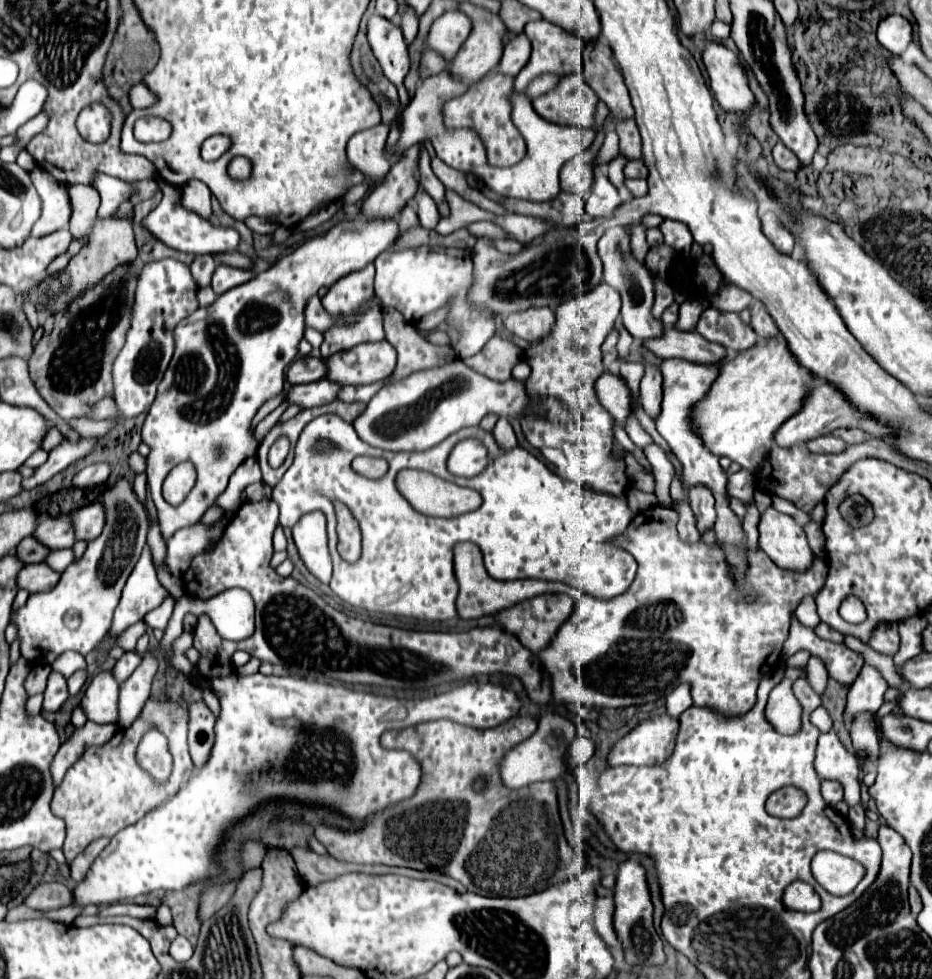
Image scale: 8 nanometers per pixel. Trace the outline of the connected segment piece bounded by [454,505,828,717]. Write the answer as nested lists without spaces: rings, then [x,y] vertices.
[[[650,507],[648,511],[642,511],[642,515],[636,515],[632,519],[632,523],[628,525],[628,529],[616,539],[616,545],[624,551],[632,551],[632,557],[636,559],[638,563],[638,573],[632,581],[632,585],[628,587],[626,593],[618,595],[618,597],[612,597],[612,599],[598,599],[598,597],[592,597],[568,583],[562,583],[562,581],[542,581],[542,579],[516,579],[516,581],[496,581],[492,579],[486,569],[484,569],[484,563],[482,563],[482,553],[480,549],[476,549],[476,545],[472,543],[460,543],[456,545],[454,549],[454,575],[456,575],[456,581],[460,585],[460,593],[458,593],[458,599],[456,599],[456,609],[458,609],[458,615],[462,619],[476,619],[476,617],[482,617],[482,615],[490,615],[490,613],[498,613],[506,607],[512,607],[518,603],[518,597],[528,597],[528,591],[560,591],[560,593],[566,593],[574,599],[574,613],[570,617],[570,621],[566,621],[562,627],[560,627],[560,633],[554,637],[554,645],[550,645],[548,649],[544,649],[544,653],[538,655],[540,663],[546,667],[546,671],[552,675],[552,691],[554,691],[554,699],[556,703],[580,703],[580,705],[598,705],[598,707],[614,707],[614,709],[624,709],[624,707],[632,707],[632,705],[644,705],[648,701],[658,701],[662,699],[664,695],[672,693],[678,685],[682,683],[688,683],[694,691],[696,691],[696,705],[707,706],[714,711],[724,715],[725,717],[732,715],[742,715],[748,712],[756,702],[756,692],[760,679],[769,673],[772,673],[775,669],[775,665],[778,666],[781,659],[781,651],[786,637],[788,637],[788,629],[790,629],[790,613],[792,609],[796,609],[796,605],[800,603],[800,599],[808,593],[818,593],[826,581],[826,575],[828,575],[828,565],[824,559],[820,557],[812,557],[812,565],[804,571],[788,571],[788,569],[780,569],[762,549],[750,549],[744,545],[744,551],[746,551],[746,563],[748,563],[748,569],[744,571],[742,579],[738,581],[734,575],[732,575],[732,565],[726,561],[724,557],[724,549],[720,549],[718,543],[712,543],[712,545],[706,545],[704,541],[698,541],[698,543],[684,543],[680,541],[678,537],[678,531],[676,531],[676,521],[678,521],[678,513],[674,509],[668,509],[668,507]]]

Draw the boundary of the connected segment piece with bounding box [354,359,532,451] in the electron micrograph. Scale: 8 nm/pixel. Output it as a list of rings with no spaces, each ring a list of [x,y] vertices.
[[[458,359],[452,365],[442,365],[440,369],[416,371],[396,385],[384,385],[370,399],[364,413],[354,419],[354,429],[360,435],[360,439],[372,447],[380,447],[386,451],[426,451],[426,449],[434,447],[436,443],[444,441],[454,431],[460,431],[462,427],[478,425],[482,421],[482,417],[488,413],[486,405],[506,405],[506,409],[522,409],[522,413],[524,413],[526,403],[528,403],[528,409],[532,409],[532,401],[528,399],[528,395],[524,391],[524,383],[520,383],[516,379],[496,383],[496,381],[472,371]]]

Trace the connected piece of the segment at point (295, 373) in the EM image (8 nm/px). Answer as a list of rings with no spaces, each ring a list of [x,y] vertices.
[[[300,357],[296,359],[290,369],[288,369],[288,381],[292,385],[300,385],[300,383],[312,383],[312,381],[320,381],[324,379],[328,373],[326,361],[322,357]]]

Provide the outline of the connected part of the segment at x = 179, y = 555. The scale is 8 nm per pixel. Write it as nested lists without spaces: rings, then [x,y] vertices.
[[[196,523],[192,527],[184,527],[184,529],[176,531],[172,535],[172,539],[166,541],[168,571],[174,577],[180,577],[188,569],[188,561],[192,561],[198,553],[202,553],[210,539],[218,541],[222,531],[224,529],[220,527],[220,523],[216,523],[214,527],[206,527],[206,525]]]

